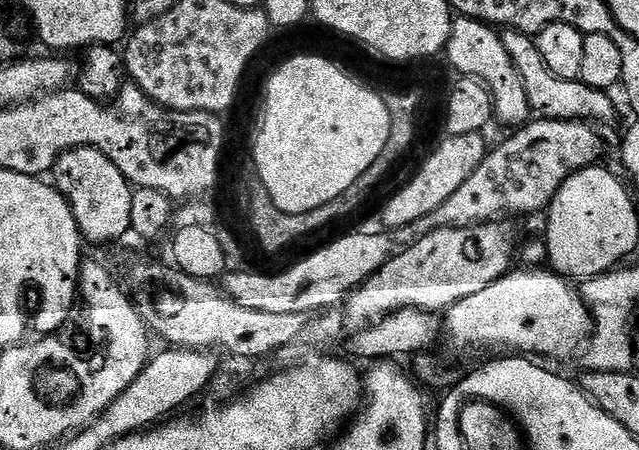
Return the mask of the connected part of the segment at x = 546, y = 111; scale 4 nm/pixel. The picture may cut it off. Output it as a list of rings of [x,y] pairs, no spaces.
[[[505,30],[500,40],[502,45],[506,45],[506,53],[510,53],[510,61],[514,61],[518,77],[522,77],[522,85],[526,87],[526,97],[539,118],[578,119],[601,125],[600,123],[608,123],[615,117],[616,107],[612,104],[611,94],[608,91],[587,87],[585,83],[574,79],[557,79],[554,73],[550,73],[550,69],[538,53],[533,36],[521,31]]]

